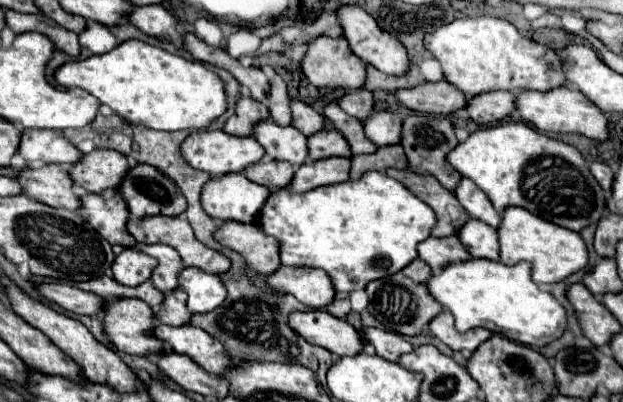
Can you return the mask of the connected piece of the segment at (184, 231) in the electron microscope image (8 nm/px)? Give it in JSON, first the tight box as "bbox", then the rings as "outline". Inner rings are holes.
{"bbox":[129,216,231,274],"outline":[[[149,216],[149,218],[141,218],[141,220],[133,218],[133,220],[129,220],[129,232],[141,244],[157,244],[157,242],[161,242],[161,244],[173,246],[181,254],[185,266],[195,266],[195,268],[201,268],[201,270],[213,272],[213,274],[223,274],[223,272],[229,272],[229,268],[231,268],[231,260],[227,256],[219,254],[217,250],[207,248],[203,242],[199,242],[195,238],[193,228],[185,218],[183,220],[181,218],[169,218],[169,216]]]}

